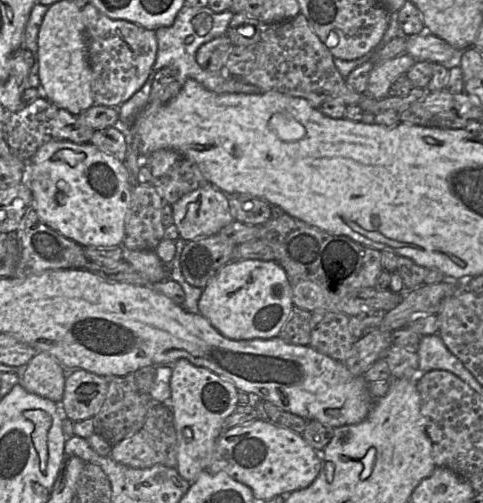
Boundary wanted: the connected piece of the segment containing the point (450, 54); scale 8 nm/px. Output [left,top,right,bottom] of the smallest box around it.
[406,26,463,63]

